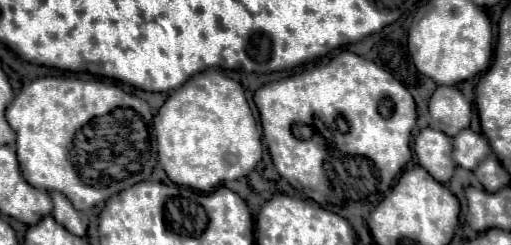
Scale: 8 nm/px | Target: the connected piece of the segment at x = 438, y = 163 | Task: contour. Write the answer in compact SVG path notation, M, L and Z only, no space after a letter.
M423 128L415 136L413 150L419 164L441 184L447 184L455 172L455 162L451 158L451 138L437 128Z

